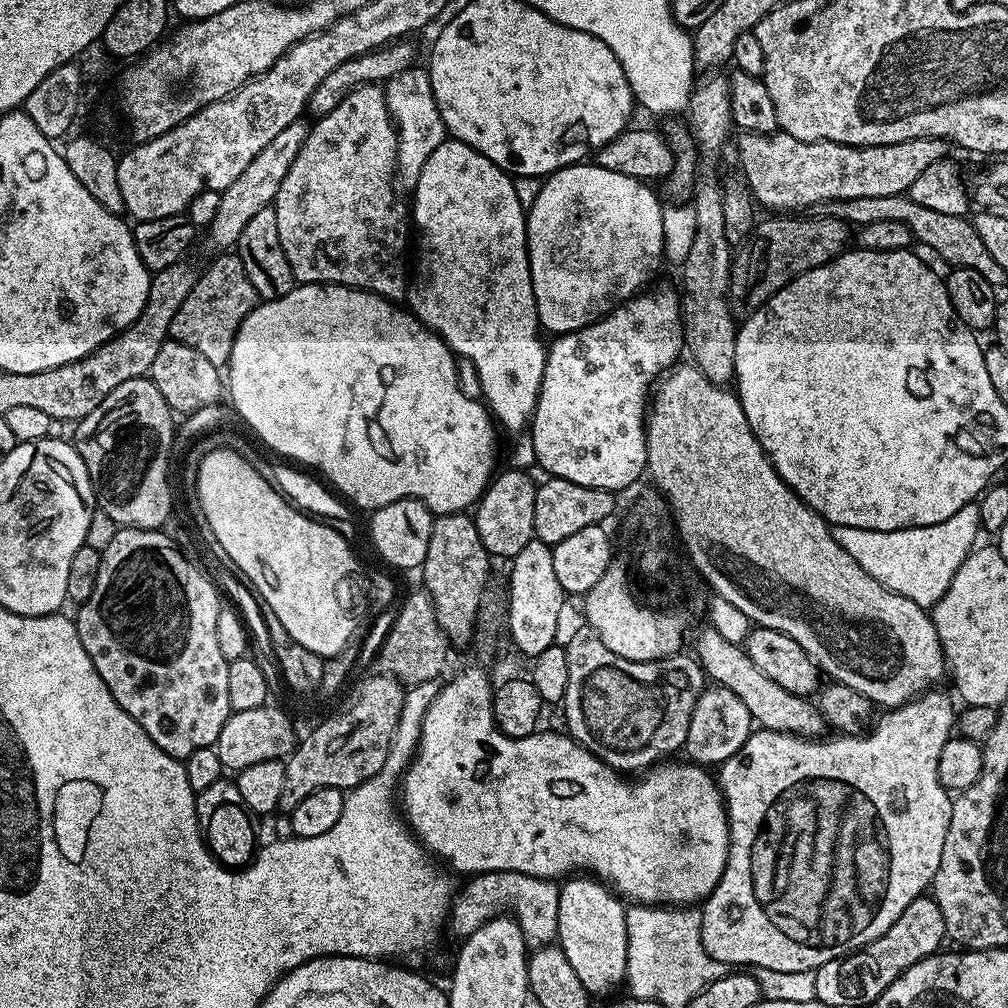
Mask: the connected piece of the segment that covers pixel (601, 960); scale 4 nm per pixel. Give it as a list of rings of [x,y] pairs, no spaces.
[[[576,874],[561,883],[558,900],[558,930],[556,942],[560,945],[570,966],[594,998],[606,996],[627,981],[626,937],[627,912],[625,903],[603,881],[588,874]]]

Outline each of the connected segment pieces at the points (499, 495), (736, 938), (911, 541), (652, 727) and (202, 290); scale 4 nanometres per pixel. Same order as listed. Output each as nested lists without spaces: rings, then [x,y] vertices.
[[[511,467],[505,471],[504,473],[501,471],[493,479],[474,508],[478,538],[482,538],[482,546],[492,558],[515,556],[522,549],[522,546],[525,546],[536,535],[534,530],[534,498],[538,487],[537,481],[532,481],[531,475],[527,471]]]
[[[929,690],[921,692],[915,700],[909,700],[907,704],[899,704],[896,708],[887,709],[883,713],[884,717],[880,721],[877,719],[871,725],[870,730],[865,731],[863,734],[832,734],[829,740],[824,740],[825,738],[794,736],[791,732],[753,731],[746,738],[745,744],[736,753],[731,754],[730,758],[726,758],[724,763],[719,765],[718,783],[720,785],[720,792],[724,796],[724,808],[728,811],[728,861],[718,886],[714,886],[714,890],[710,893],[707,900],[703,901],[700,914],[702,918],[702,926],[700,927],[702,930],[702,946],[706,946],[706,954],[710,954],[710,958],[714,958],[727,966],[748,966],[744,964],[750,964],[752,966],[750,968],[754,970],[765,968],[766,970],[774,971],[815,972],[816,969],[826,962],[838,960],[841,956],[847,956],[849,952],[858,952],[870,942],[882,938],[882,934],[886,934],[886,930],[890,930],[890,926],[894,926],[894,922],[898,922],[898,914],[902,914],[902,910],[906,910],[906,906],[910,906],[910,902],[914,902],[914,898],[923,896],[929,891],[934,874],[938,874],[938,862],[942,862],[942,846],[946,846],[946,830],[950,830],[950,814],[952,813],[953,802],[953,797],[948,789],[942,786],[942,782],[938,778],[938,754],[942,754],[942,746],[946,746],[946,742],[952,739],[954,725],[958,720],[957,713],[955,711],[952,713],[951,698],[946,693],[940,691]]]
[[[973,502],[962,506],[958,514],[950,514],[946,522],[938,522],[925,528],[903,528],[897,532],[858,530],[854,526],[835,526],[832,537],[882,586],[910,598],[918,607],[928,610],[946,594],[955,571],[962,566],[969,552],[977,543],[976,532],[980,528],[980,506]]]
[[[587,626],[582,628],[566,647],[570,678],[566,682],[562,709],[564,720],[568,723],[567,735],[621,774],[639,773],[651,768],[661,758],[671,757],[668,756],[671,752],[680,752],[687,742],[695,703],[706,689],[706,677],[700,661],[691,655],[684,655],[634,662],[614,654],[614,650],[606,647],[594,629]]]
[[[235,254],[217,256],[220,257],[208,269],[205,267],[201,271],[194,290],[190,290],[178,314],[174,314],[174,322],[170,322],[170,336],[190,346],[190,350],[198,350],[202,358],[223,369],[232,353],[234,338],[244,319],[255,310],[258,297],[250,278],[246,278],[246,266],[242,266],[240,257]]]

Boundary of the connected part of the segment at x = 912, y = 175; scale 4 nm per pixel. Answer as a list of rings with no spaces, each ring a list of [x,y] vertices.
[[[782,131],[770,134],[754,134],[740,132],[740,141],[736,144],[736,152],[740,155],[742,179],[752,191],[753,201],[761,209],[773,208],[776,214],[796,214],[801,210],[812,210],[817,206],[831,204],[838,200],[853,200],[854,198],[886,198],[887,196],[902,196],[907,193],[915,180],[934,162],[945,159],[945,141],[938,136],[926,138],[910,138],[906,142],[894,142],[886,146],[866,146],[855,148],[849,144],[839,144],[823,140],[822,142],[802,142]]]

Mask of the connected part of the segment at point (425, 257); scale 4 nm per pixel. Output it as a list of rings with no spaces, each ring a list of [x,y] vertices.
[[[445,138],[442,146],[438,146],[438,150],[434,150],[434,154],[430,154],[430,158],[426,158],[426,166],[422,166],[422,174],[418,174],[418,182],[410,196],[410,220],[415,231],[416,228],[420,231],[420,257],[416,260],[416,268],[414,260],[414,279],[406,293],[407,307],[413,316],[444,339],[452,353],[457,357],[467,357],[474,362],[483,392],[482,400],[488,411],[492,413],[493,421],[503,431],[505,428],[506,431],[512,432],[511,434],[523,433],[529,427],[536,411],[536,399],[540,396],[542,374],[548,354],[545,341],[540,341],[542,329],[538,318],[538,306],[534,302],[534,286],[528,261],[528,217],[515,193],[513,177],[502,171],[494,162],[490,162],[490,158],[478,154],[478,150],[466,146],[460,140]]]

